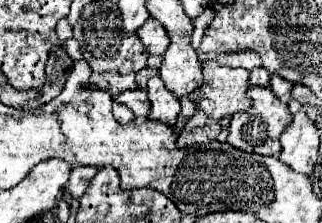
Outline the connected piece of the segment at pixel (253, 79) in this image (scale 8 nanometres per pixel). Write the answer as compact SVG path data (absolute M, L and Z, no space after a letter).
M264 67L254 69L254 71L250 73L250 83L252 83L252 85L258 85L258 87L266 87L266 85L270 83L270 73L268 73Z

